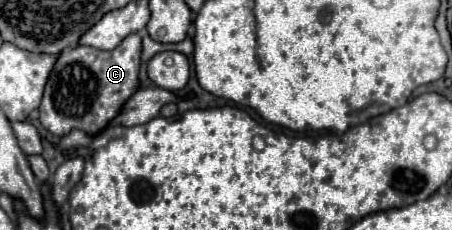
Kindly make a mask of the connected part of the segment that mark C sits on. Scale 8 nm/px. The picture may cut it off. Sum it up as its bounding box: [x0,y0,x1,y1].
[40,36,142,136]

